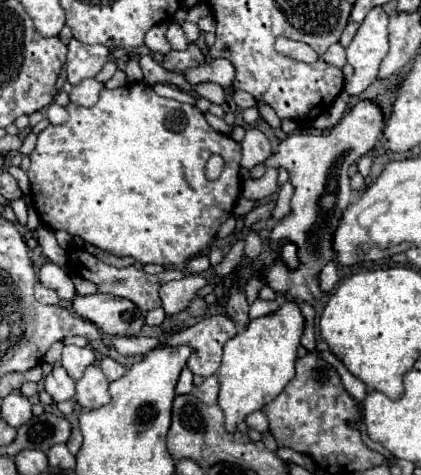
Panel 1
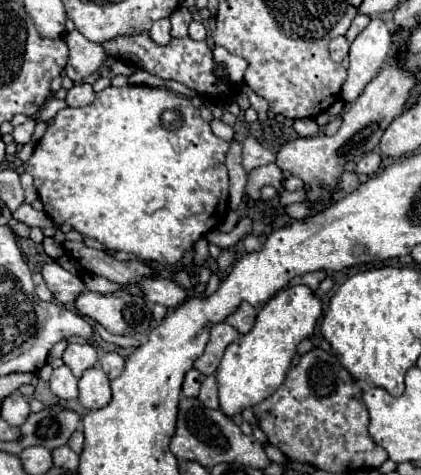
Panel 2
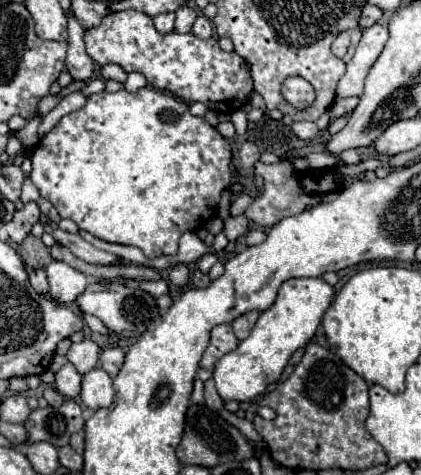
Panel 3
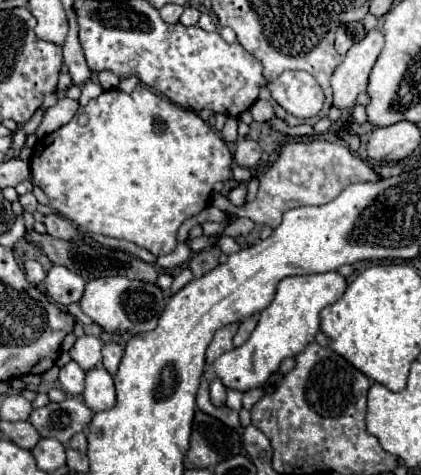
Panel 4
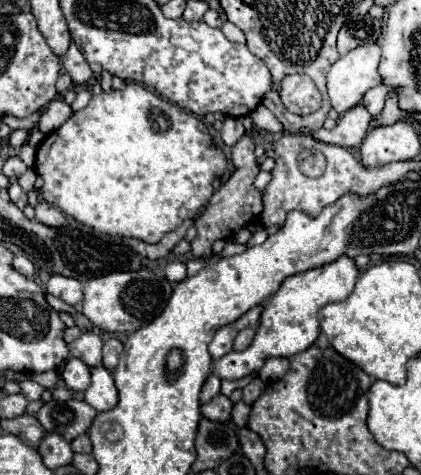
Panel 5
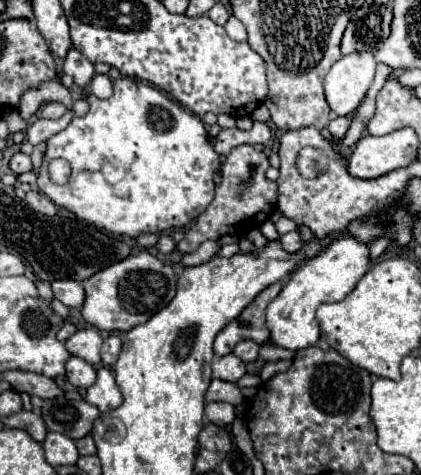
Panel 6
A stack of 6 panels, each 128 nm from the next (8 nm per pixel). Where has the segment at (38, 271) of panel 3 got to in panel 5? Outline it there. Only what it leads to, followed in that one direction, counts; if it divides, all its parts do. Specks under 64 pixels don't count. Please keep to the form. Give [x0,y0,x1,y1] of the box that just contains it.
[12,256,34,278]

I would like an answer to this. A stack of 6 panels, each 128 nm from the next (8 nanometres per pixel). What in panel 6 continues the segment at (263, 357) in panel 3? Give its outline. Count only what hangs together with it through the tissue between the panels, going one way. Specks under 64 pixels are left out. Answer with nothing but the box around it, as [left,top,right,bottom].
[212,236,370,382]

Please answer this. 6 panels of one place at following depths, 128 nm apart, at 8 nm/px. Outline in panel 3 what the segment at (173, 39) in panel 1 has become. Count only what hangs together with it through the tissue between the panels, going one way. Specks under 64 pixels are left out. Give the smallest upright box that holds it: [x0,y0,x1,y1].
[176,6,198,32]

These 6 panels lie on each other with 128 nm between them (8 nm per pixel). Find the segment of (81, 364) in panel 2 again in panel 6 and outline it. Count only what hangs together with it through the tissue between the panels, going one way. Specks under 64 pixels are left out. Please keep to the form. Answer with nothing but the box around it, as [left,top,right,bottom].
[66,328,102,364]

